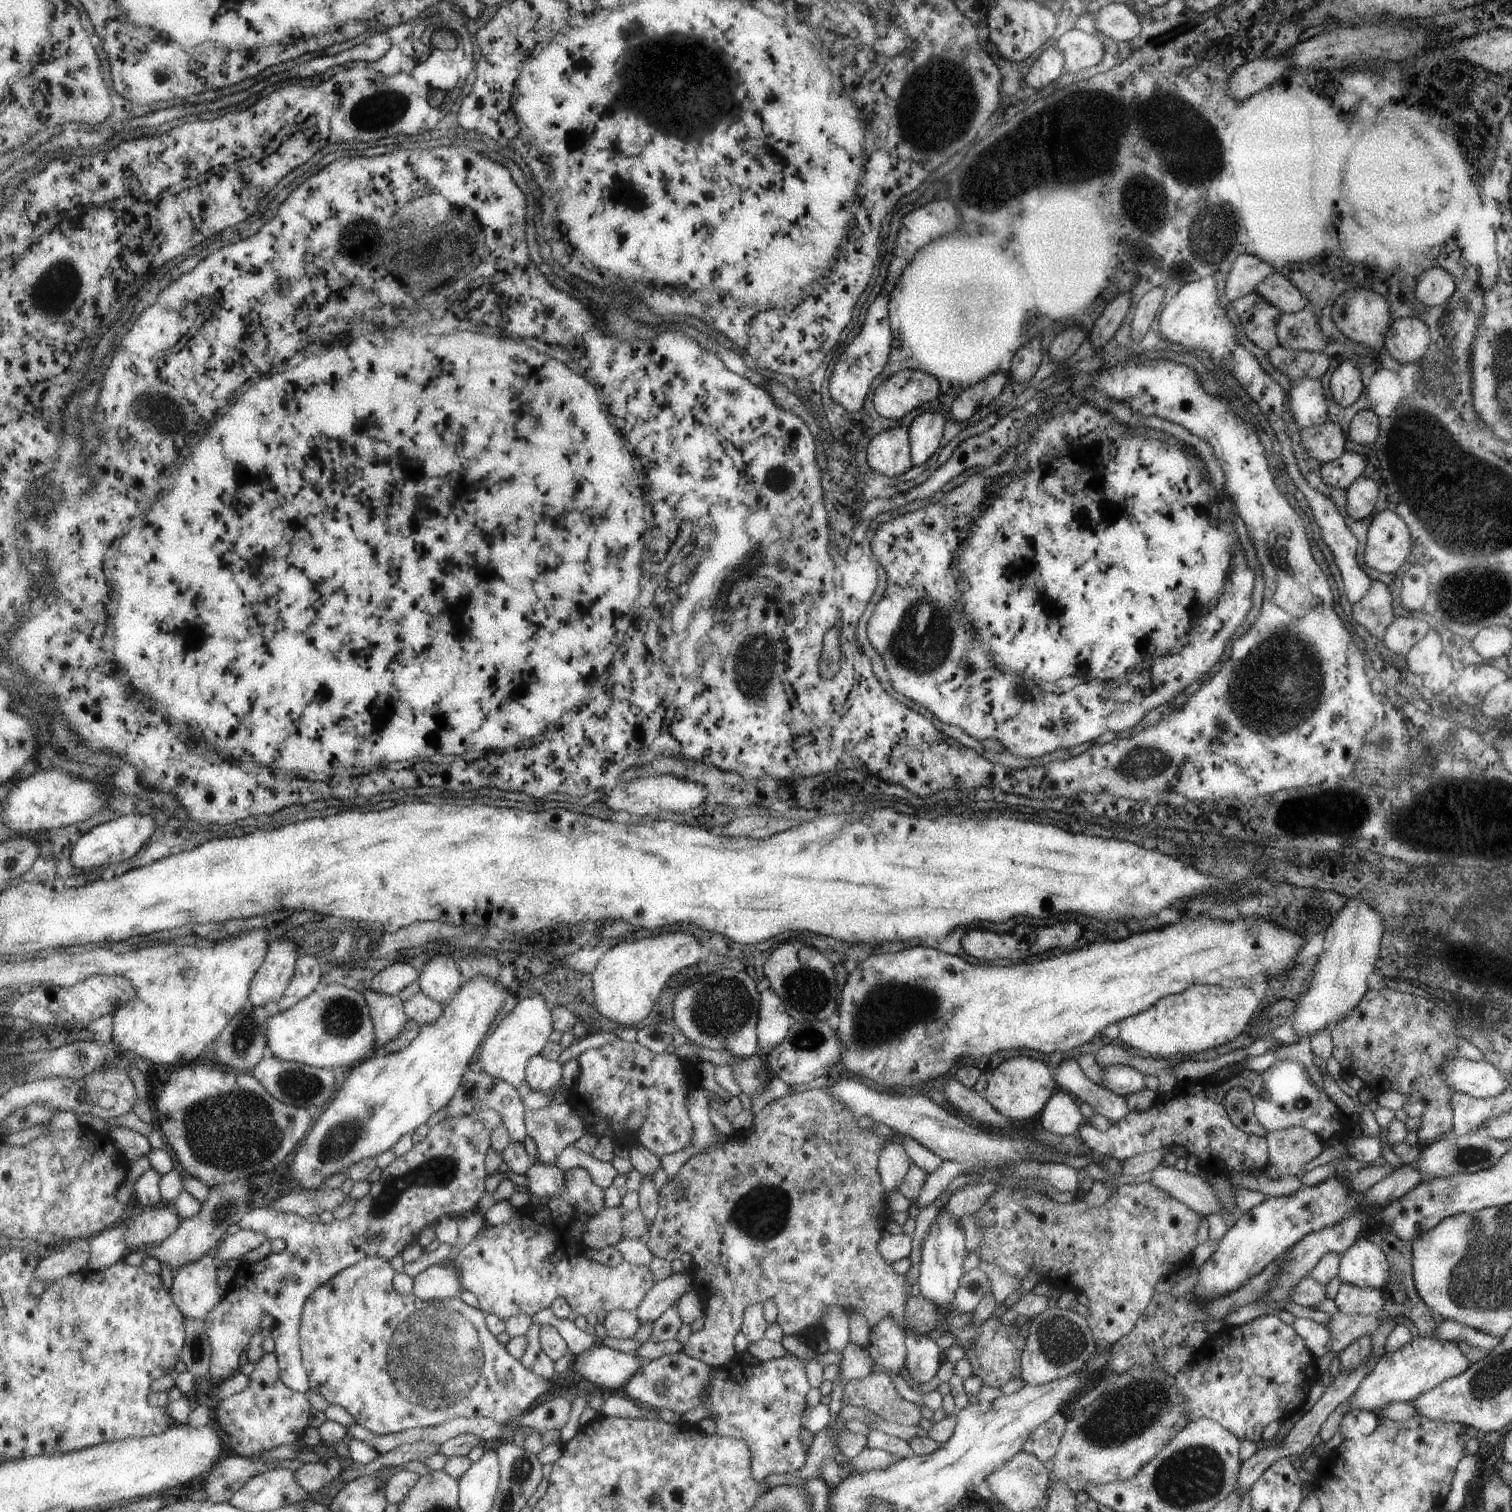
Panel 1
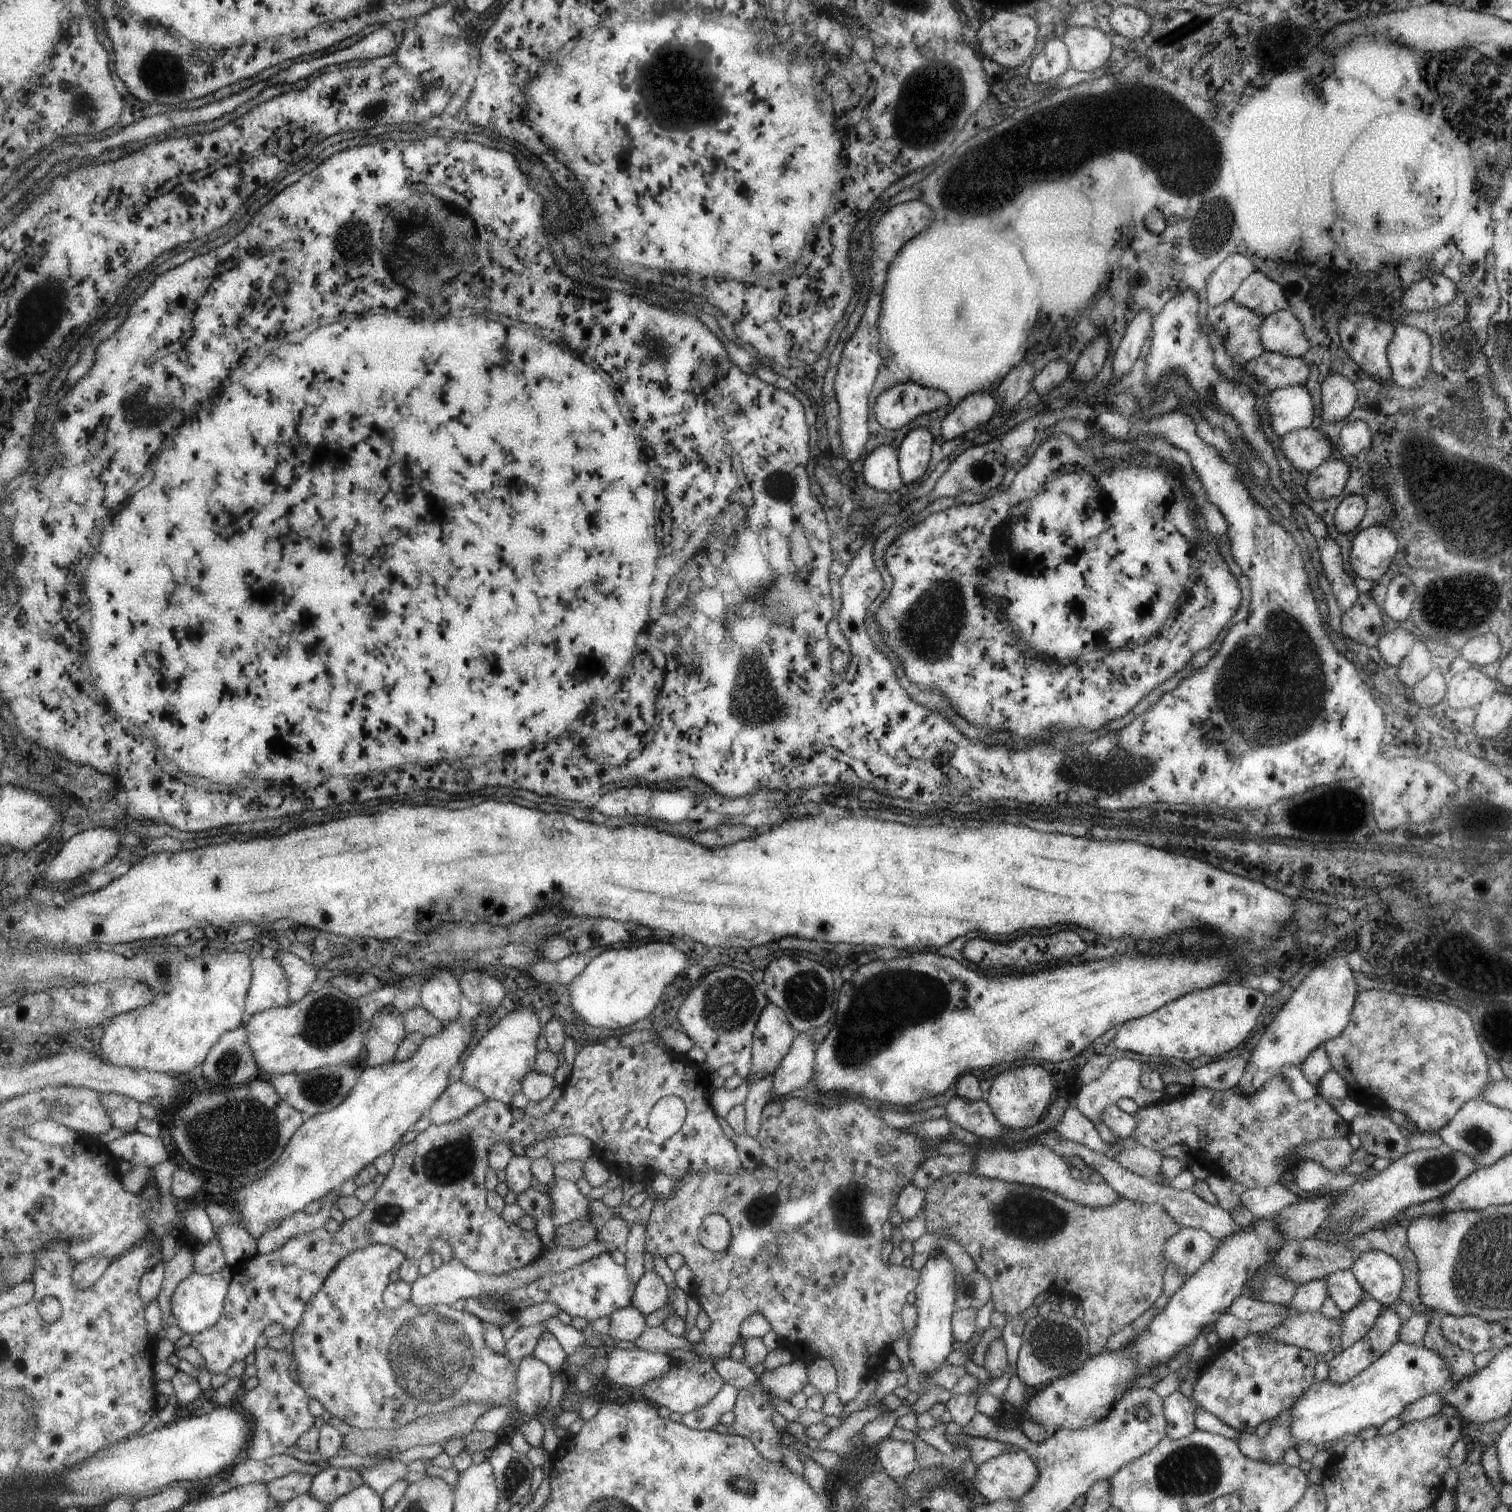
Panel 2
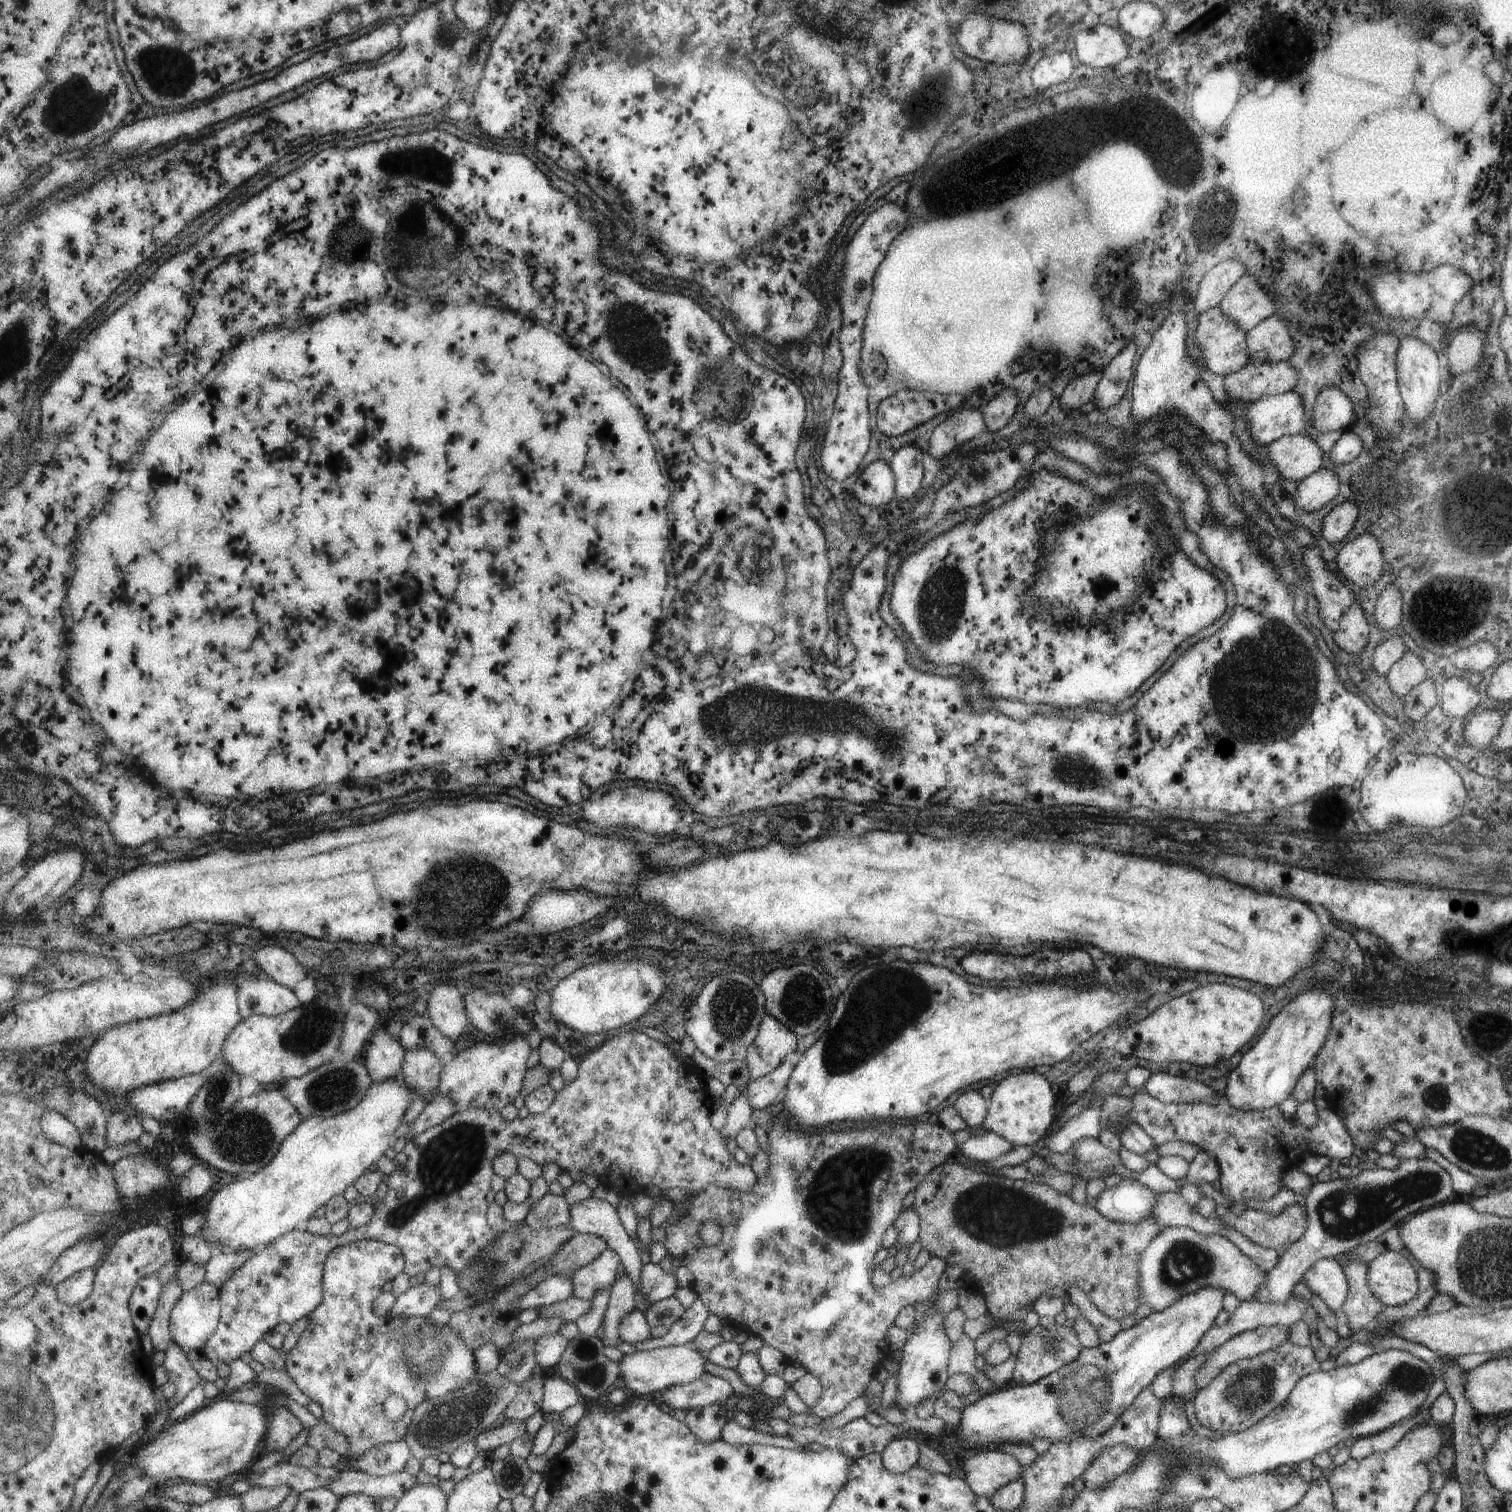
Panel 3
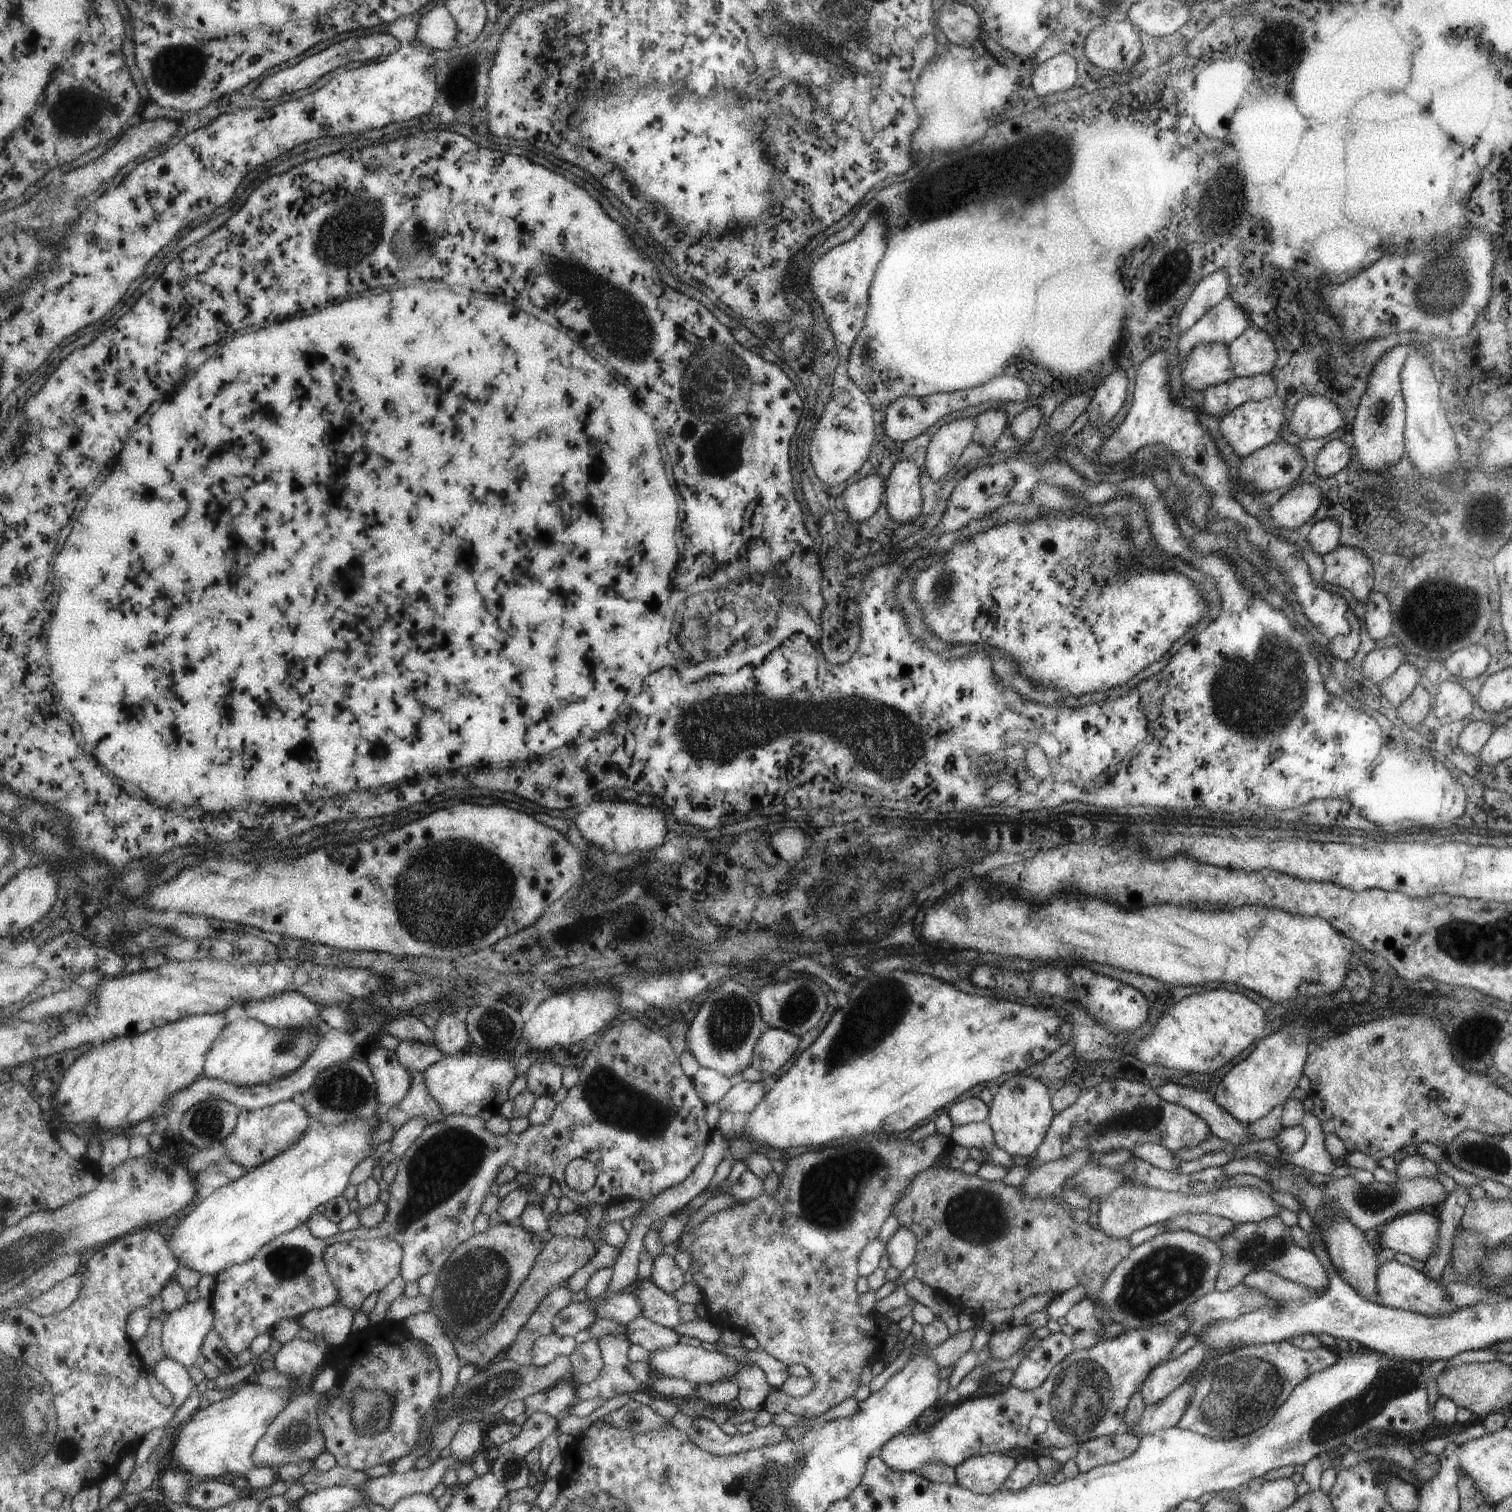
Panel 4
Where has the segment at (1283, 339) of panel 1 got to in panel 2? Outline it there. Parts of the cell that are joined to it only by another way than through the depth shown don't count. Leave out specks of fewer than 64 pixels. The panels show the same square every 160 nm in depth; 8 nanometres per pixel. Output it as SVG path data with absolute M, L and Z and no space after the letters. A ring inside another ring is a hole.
M1288 308L1263 318L1258 335L1265 351L1299 357L1309 350L1309 343L1302 333L1302 324Z

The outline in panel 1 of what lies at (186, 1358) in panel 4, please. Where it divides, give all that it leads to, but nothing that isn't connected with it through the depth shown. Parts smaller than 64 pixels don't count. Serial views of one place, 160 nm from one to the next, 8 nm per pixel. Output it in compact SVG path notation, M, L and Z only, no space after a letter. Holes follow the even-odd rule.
M212 1253L203 1255L201 1259L187 1263L173 1276L173 1284L170 1289L174 1296L174 1302L187 1319L206 1320L207 1315L215 1306L223 1300L227 1293L219 1284L219 1266Z

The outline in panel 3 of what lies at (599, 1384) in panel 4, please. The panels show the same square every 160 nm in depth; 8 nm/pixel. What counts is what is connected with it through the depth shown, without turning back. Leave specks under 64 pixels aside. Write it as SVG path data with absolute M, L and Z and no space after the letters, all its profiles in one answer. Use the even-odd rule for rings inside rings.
M625 1270L616 1280L610 1292L608 1307L605 1311L602 1339L606 1346L615 1347L623 1341L619 1332L622 1320L637 1308L636 1294L638 1293L638 1286Z

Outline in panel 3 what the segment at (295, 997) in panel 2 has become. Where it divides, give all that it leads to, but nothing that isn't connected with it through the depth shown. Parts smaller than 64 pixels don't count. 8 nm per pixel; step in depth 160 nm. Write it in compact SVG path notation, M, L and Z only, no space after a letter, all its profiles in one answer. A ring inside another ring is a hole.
M277 945L259 949L255 953L255 962L263 975L293 990L311 974L292 952Z

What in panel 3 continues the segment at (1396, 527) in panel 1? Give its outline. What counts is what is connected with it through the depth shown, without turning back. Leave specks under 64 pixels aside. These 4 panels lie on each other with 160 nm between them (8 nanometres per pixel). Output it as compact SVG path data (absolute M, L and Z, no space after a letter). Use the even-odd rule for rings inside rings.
M1363 533L1343 544L1337 551L1335 564L1345 580L1358 587L1370 586L1381 576L1381 546L1371 534Z

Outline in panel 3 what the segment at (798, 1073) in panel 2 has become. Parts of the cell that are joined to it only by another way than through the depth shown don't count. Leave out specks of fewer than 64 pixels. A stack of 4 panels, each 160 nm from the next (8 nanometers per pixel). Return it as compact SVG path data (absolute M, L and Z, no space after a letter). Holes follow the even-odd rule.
M783 1061L777 1068L765 1074L765 1076L747 1082L741 1087L743 1100L754 1109L761 1109L769 1104L776 1104L779 1097L785 1092L786 1082L794 1065L789 1061Z

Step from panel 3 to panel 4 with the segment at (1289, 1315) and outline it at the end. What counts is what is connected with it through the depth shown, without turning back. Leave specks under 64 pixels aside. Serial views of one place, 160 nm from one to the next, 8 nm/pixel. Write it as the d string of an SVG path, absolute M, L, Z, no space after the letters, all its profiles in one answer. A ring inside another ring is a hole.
M1195 1343L1188 1350L1153 1368L1149 1376L1138 1388L1147 1405L1159 1402L1174 1388L1177 1388L1188 1375L1207 1358L1208 1348L1203 1343Z

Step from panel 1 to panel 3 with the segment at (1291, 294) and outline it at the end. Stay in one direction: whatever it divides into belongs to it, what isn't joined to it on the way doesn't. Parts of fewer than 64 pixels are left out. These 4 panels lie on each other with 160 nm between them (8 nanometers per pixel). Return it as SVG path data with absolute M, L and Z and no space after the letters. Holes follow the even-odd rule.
M1247 272L1239 276L1218 305L1220 311L1245 333L1275 311L1273 300Z

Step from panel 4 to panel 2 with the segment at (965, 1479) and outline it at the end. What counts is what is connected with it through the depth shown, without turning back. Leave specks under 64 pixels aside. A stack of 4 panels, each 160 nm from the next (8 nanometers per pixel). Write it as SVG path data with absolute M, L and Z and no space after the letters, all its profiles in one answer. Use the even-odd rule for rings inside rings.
M1023 1449L989 1458L977 1465L973 1486L988 1501L1011 1498L1018 1502L1038 1479L1033 1458Z

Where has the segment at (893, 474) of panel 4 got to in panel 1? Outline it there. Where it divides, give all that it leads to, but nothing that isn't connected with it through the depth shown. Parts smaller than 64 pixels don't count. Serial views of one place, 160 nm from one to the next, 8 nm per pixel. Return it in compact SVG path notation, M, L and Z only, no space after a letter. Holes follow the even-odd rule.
M937 411L915 415L906 431L912 466L923 464L941 444L944 416Z

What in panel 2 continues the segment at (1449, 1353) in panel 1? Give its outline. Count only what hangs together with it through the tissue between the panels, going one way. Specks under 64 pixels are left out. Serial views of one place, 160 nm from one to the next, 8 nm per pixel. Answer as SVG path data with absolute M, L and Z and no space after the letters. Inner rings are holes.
M1400 1341L1363 1368L1357 1376L1335 1384L1334 1381L1313 1380L1306 1392L1297 1396L1289 1408L1289 1448L1304 1443L1314 1446L1333 1444L1343 1434L1357 1435L1363 1428L1377 1429L1387 1420L1398 1417L1405 1407L1427 1394L1437 1393L1441 1382L1450 1380L1450 1368L1437 1352L1420 1345L1407 1345Z

